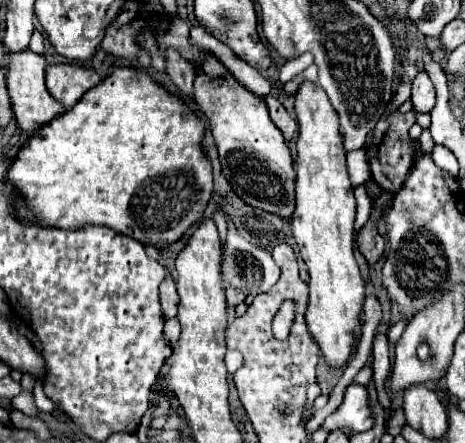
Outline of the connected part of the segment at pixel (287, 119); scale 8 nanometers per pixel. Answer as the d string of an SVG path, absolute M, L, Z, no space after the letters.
M267 95L267 97L265 97L265 103L267 103L267 107L269 107L269 115L271 115L273 123L277 125L277 129L283 133L283 137L285 137L287 141L291 141L291 139L295 137L295 133L297 133L297 123L295 123L295 119L285 111L285 107L283 107L275 97Z

